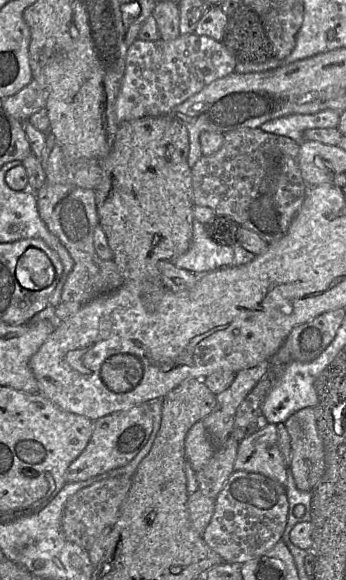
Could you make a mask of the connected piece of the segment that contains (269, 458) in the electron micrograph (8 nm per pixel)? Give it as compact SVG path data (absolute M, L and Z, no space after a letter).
M268 423L238 443L234 470L258 473L285 486L288 468L278 446L274 424Z

